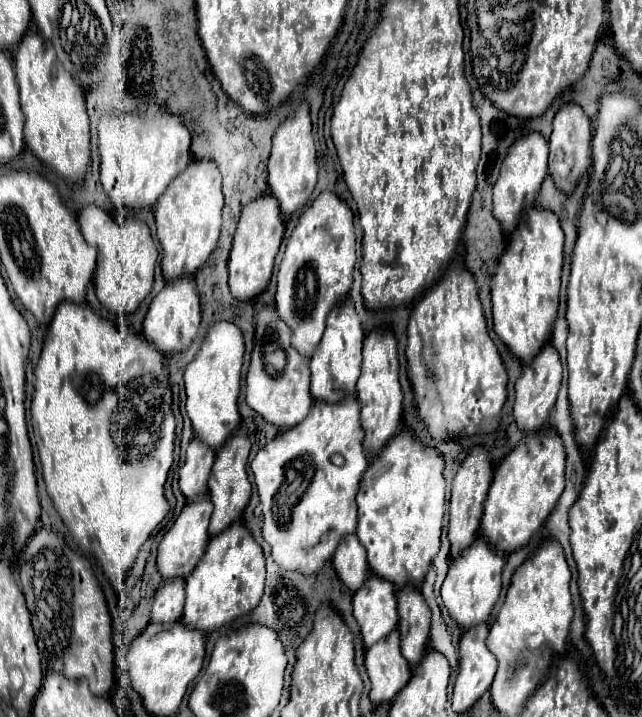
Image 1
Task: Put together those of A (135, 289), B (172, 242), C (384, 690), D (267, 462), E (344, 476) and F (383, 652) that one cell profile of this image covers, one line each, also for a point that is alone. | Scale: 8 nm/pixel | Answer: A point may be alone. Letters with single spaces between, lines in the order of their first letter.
A
B
C F
D E

